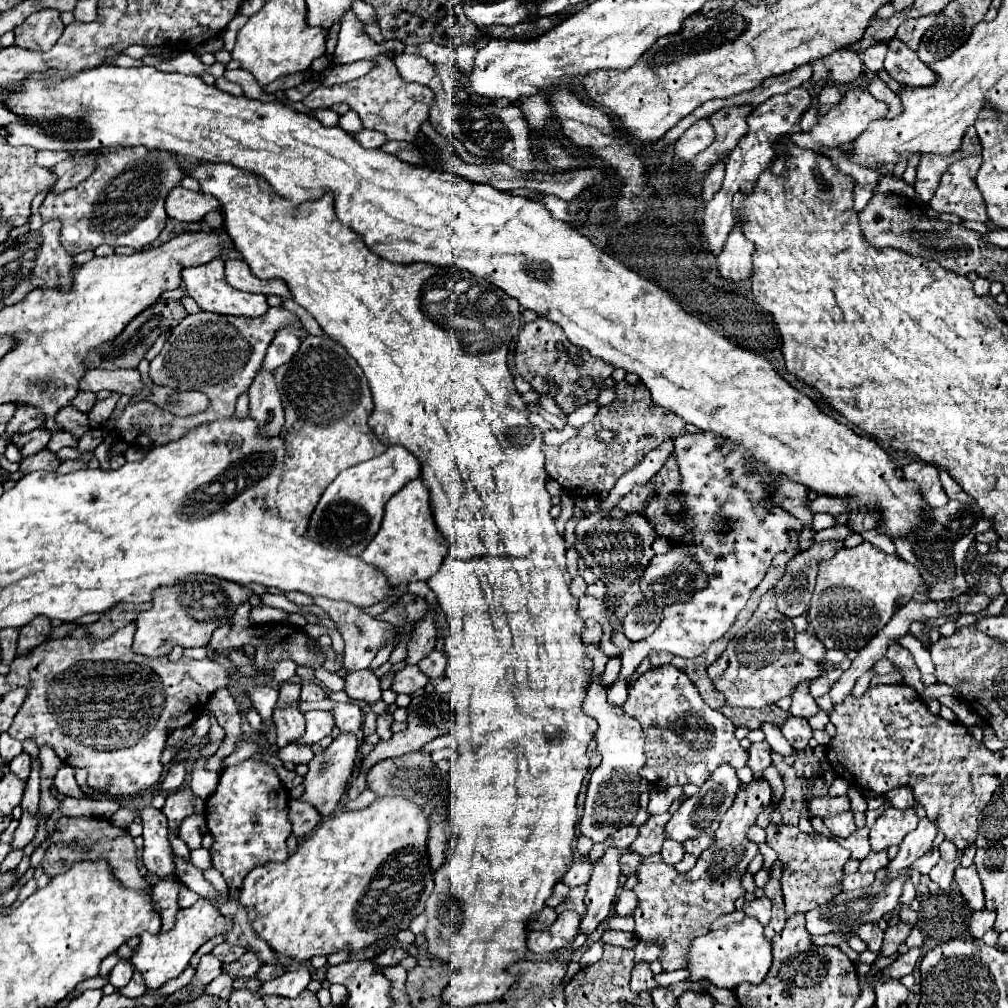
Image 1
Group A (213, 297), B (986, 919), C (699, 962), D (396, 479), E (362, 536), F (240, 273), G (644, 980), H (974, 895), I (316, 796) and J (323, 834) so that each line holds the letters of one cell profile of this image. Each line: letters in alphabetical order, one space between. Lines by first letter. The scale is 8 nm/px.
A
B
C
D E
F
G
H
I
J

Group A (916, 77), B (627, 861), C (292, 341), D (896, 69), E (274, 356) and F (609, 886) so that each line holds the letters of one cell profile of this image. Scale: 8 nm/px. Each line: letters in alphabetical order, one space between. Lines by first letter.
A D
B
C E
F

